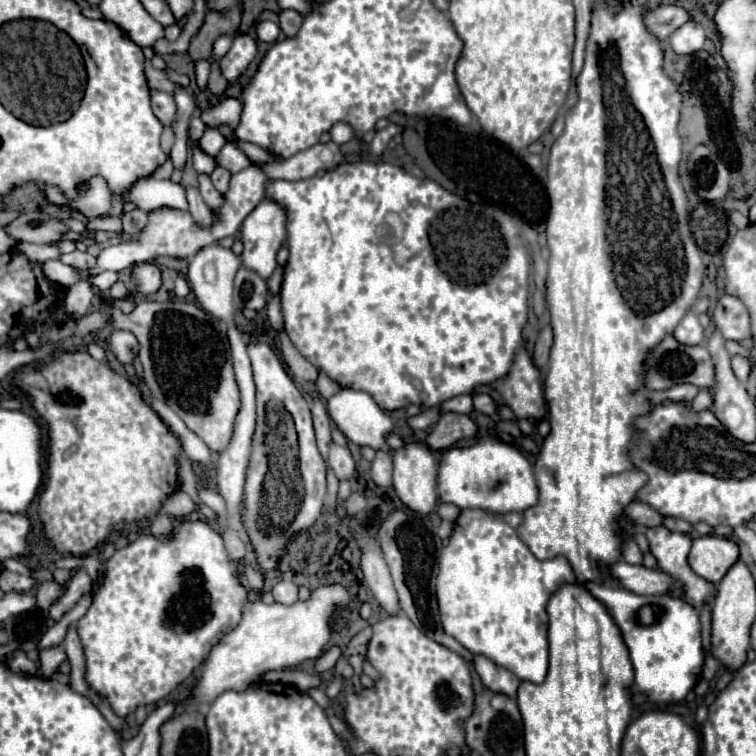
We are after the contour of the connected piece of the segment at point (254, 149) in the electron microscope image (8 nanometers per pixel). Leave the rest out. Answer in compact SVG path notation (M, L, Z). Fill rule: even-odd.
M237 142L237 148L241 148L241 150L251 158L251 162L271 162L271 160L273 160L263 148L259 148L259 146L255 146L255 144Z

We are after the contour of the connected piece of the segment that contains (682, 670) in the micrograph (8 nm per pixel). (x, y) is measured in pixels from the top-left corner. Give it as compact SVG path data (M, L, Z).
M589 582L587 588L607 606L617 626L621 628L635 670L633 692L645 692L653 702L683 700L699 680L705 660L697 608L669 594L641 596L619 586L595 582Z

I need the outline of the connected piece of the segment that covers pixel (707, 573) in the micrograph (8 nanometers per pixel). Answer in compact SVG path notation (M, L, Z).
M699 536L689 552L691 570L703 580L717 584L739 558L739 546L723 536Z

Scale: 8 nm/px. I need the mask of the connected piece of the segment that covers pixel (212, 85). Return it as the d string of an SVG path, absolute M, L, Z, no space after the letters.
M213 60L211 62L211 80L209 80L209 92L213 94L213 98L221 98L223 94L225 94L225 90L227 90L227 82L221 78L221 72L219 72L219 68L217 68L217 62Z

